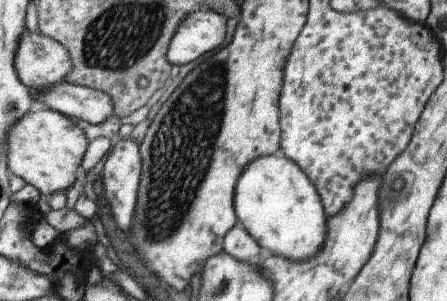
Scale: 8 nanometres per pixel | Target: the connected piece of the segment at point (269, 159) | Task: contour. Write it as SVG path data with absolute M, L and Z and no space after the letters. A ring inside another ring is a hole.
M282 153L255 159L236 186L236 213L251 236L267 250L301 263L313 259L326 242L327 213L309 176Z

